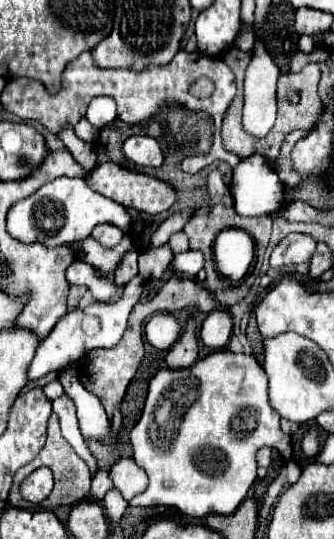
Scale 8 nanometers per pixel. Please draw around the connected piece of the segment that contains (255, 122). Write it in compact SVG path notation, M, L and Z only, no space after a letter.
M257 40L251 64L247 66L245 108L243 108L243 128L257 138L265 138L275 122L277 76L279 76L277 64L265 50L265 44Z

